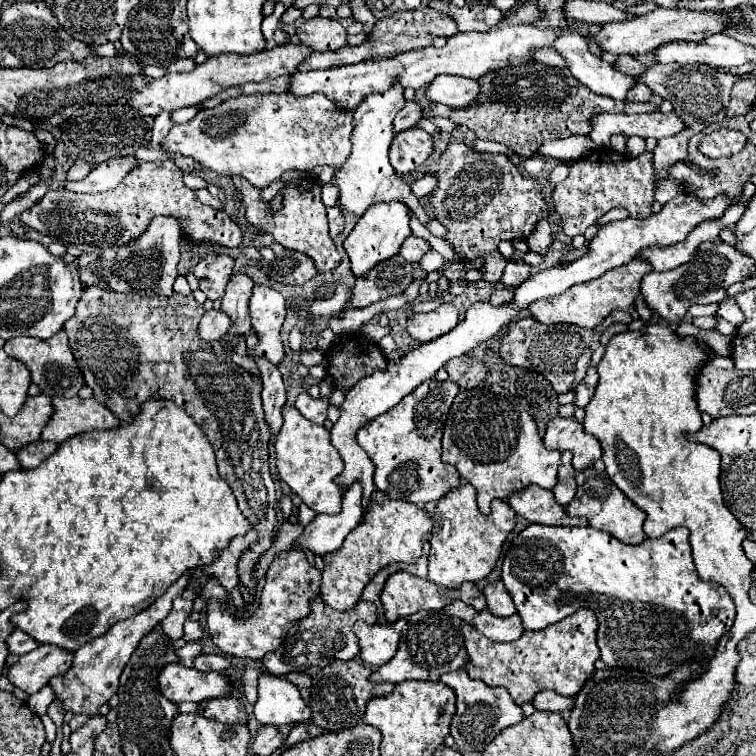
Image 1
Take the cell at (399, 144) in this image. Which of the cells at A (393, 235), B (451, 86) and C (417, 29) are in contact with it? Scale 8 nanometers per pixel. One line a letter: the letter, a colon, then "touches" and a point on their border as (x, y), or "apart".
A: apart
B: apart
C: apart

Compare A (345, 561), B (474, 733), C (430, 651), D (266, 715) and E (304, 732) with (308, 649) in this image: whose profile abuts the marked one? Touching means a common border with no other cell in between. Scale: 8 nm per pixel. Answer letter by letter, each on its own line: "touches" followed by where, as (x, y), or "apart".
A: touches (338, 609)
B: apart
C: apart
D: touches (275, 675)
E: apart

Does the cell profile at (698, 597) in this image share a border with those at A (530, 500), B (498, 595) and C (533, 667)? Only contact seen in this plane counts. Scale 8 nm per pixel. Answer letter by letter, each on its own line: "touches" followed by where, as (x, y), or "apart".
A: touches (559, 525)
B: touches (509, 594)
C: touches (570, 615)

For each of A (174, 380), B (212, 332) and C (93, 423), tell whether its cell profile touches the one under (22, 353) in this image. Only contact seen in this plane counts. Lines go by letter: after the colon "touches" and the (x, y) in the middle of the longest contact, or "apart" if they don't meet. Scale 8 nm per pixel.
A: touches (74, 356)
B: apart
C: touches (65, 397)

